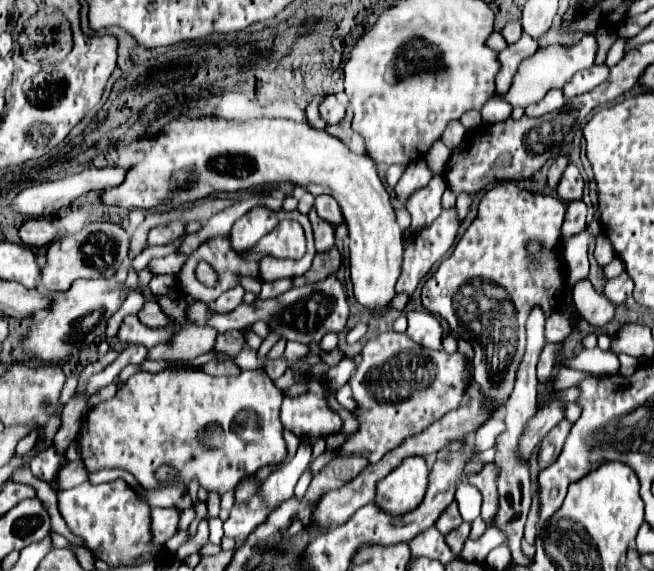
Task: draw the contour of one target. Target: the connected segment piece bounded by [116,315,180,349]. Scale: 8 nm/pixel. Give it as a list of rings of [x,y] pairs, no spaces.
[[[129,315],[124,318],[116,337],[121,343],[144,345],[147,349],[151,349],[158,344],[166,343],[180,331],[180,325],[176,321],[170,321],[170,323],[174,331],[155,332],[141,324],[135,316]]]

